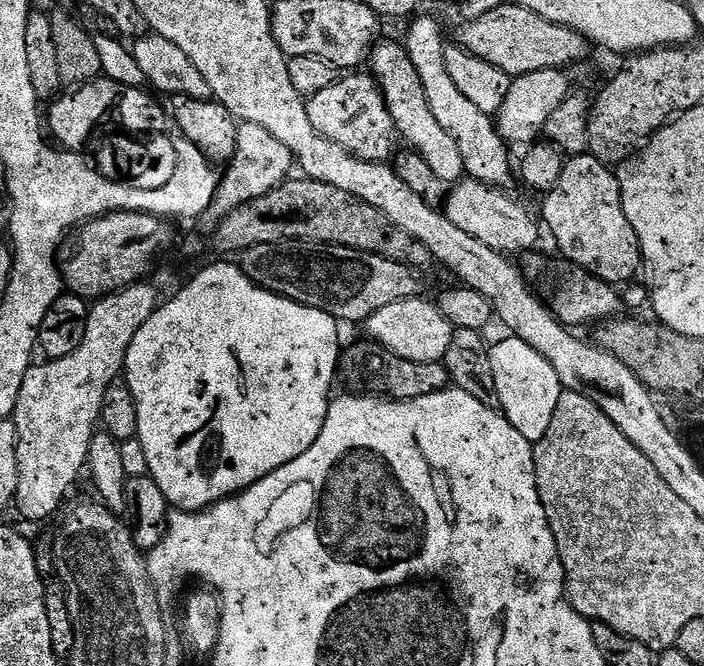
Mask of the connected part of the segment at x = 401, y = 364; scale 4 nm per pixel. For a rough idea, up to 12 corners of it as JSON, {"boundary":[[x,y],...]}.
{"boundary":[[371,338],[343,349],[349,389],[413,400],[449,387],[443,363],[410,362]]}

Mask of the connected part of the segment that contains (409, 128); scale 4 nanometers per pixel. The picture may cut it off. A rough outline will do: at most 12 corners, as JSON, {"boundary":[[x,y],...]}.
{"boundary":[[401,43],[368,66],[395,131],[445,184],[465,177],[458,144],[426,101]]}

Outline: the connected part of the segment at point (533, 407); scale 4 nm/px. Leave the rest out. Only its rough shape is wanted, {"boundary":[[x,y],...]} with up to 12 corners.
{"boundary":[[513,335],[488,353],[499,411],[522,438],[550,430],[562,387]]}

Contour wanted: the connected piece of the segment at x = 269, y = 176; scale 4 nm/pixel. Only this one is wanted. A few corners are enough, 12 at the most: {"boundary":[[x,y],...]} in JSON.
{"boundary":[[241,123],[214,208],[220,218],[294,168],[270,130]]}

